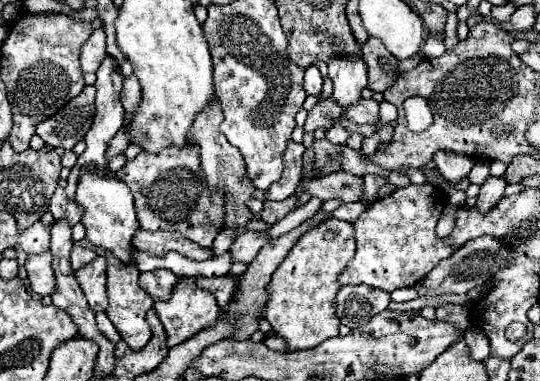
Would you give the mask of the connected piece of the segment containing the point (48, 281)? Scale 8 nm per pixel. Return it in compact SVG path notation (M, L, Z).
M43 252L27 256L25 262L31 290L39 296L51 296L55 292L55 274L51 270L51 258L51 252Z

